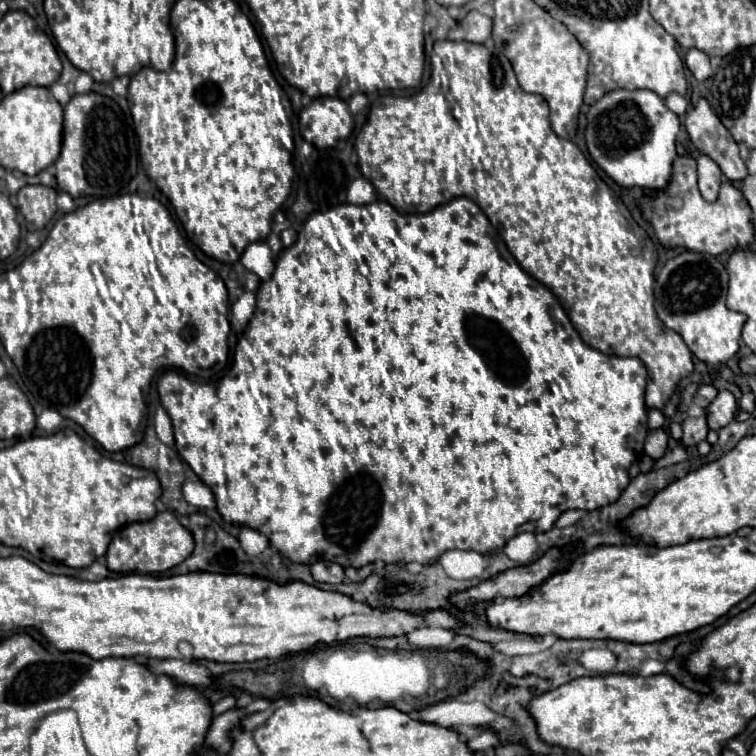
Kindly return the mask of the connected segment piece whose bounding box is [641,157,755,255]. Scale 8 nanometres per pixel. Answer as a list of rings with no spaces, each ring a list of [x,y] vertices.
[[[677,157],[669,185],[653,197],[641,199],[643,217],[653,225],[665,247],[683,247],[697,253],[721,255],[729,249],[747,247],[755,239],[753,213],[747,199],[733,183],[723,183],[715,203],[703,199],[698,188],[697,163],[693,157]]]

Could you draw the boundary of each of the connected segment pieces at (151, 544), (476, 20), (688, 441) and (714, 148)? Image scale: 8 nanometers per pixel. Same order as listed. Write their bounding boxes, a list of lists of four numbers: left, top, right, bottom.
[[107,511,193,573],[461,11,491,43],[681,415,709,447],[685,97,747,181]]

